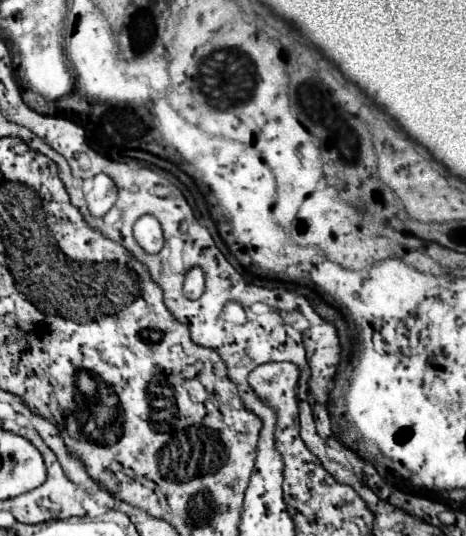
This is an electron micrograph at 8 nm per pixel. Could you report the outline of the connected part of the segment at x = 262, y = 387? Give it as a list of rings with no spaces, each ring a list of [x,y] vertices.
[[[267,362],[267,364],[257,366],[249,374],[249,384],[255,390],[255,394],[261,396],[263,400],[267,400],[267,404],[273,406],[277,412],[275,446],[281,452],[285,466],[289,466],[289,454],[285,454],[285,450],[297,450],[303,446],[303,440],[299,436],[299,406],[297,406],[297,394],[295,394],[299,376],[301,376],[301,372],[291,362]]]

